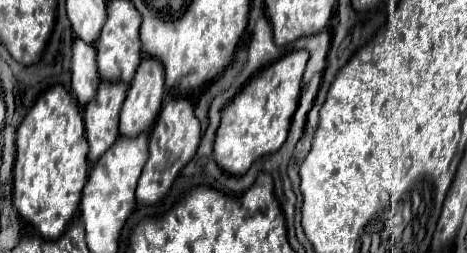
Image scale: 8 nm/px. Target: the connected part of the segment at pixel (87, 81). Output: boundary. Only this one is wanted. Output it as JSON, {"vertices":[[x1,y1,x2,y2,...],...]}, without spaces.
{"vertices":[[77,37,73,41,73,57,71,57,71,89,81,107,85,107,85,101,89,101,93,93,97,93,97,85,99,73,95,63,95,49,93,45]]}

